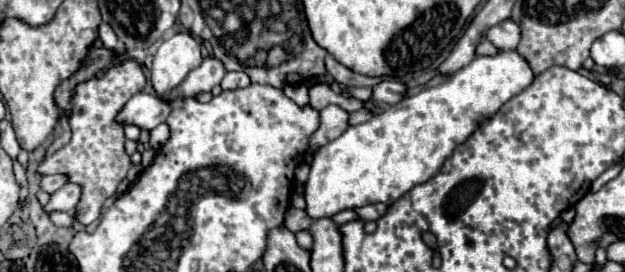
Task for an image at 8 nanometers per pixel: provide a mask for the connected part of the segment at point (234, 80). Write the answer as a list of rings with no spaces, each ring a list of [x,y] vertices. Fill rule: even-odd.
[[[229,71],[229,73],[225,73],[225,77],[221,81],[223,89],[239,89],[239,87],[249,87],[249,85],[251,85],[251,81],[245,75],[245,71]]]

